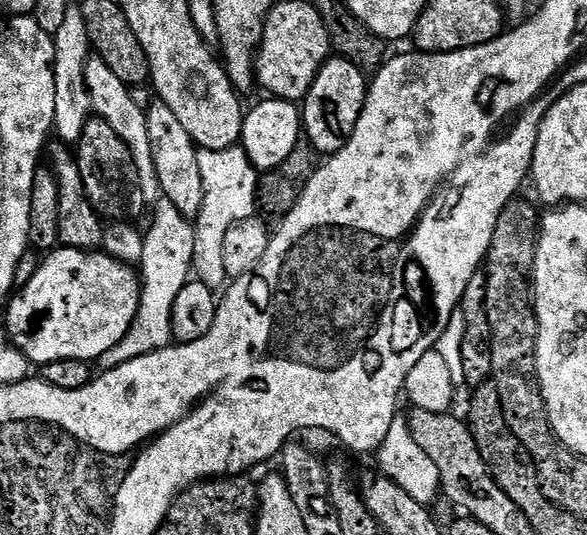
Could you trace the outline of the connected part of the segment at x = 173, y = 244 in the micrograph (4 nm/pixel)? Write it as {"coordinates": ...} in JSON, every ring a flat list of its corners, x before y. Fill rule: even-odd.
{"coordinates":[[167,198,154,211,154,224,145,228,144,257,140,264,142,296,136,317,128,329,128,333,115,347,104,353,100,363,103,368,119,367,136,357,144,357,153,351,171,346,174,339,172,329,172,311,176,305,176,297,184,285,191,282,194,270,194,254,196,253,195,224,181,209,172,205]]}

